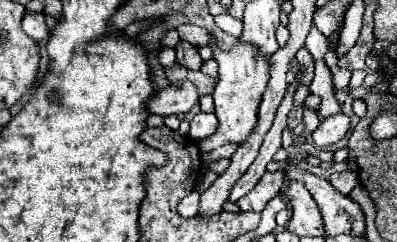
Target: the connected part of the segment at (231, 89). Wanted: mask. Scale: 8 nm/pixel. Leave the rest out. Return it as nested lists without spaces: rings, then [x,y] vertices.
[[[235,41],[235,45],[225,52],[215,49],[213,57],[219,65],[219,83],[213,91],[219,129],[215,131],[215,135],[201,141],[201,149],[215,149],[229,141],[241,145],[257,123],[257,107],[269,81],[267,59],[263,59],[263,55],[259,55],[259,51],[255,51],[253,47],[247,47],[247,43]]]

